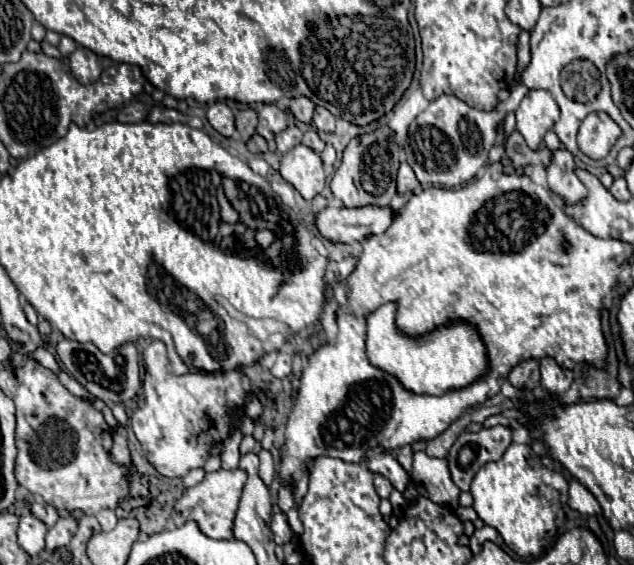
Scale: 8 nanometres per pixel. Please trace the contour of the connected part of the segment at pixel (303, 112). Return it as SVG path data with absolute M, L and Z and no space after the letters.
M297 98L297 100L291 100L291 112L303 124L313 124L315 104L309 98Z

